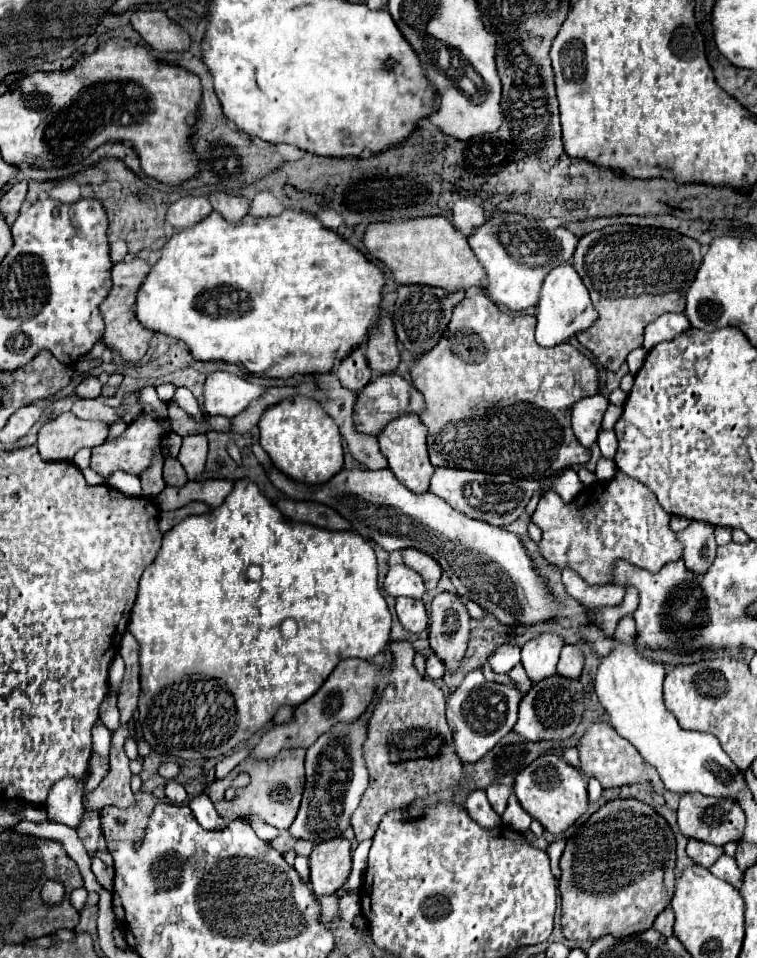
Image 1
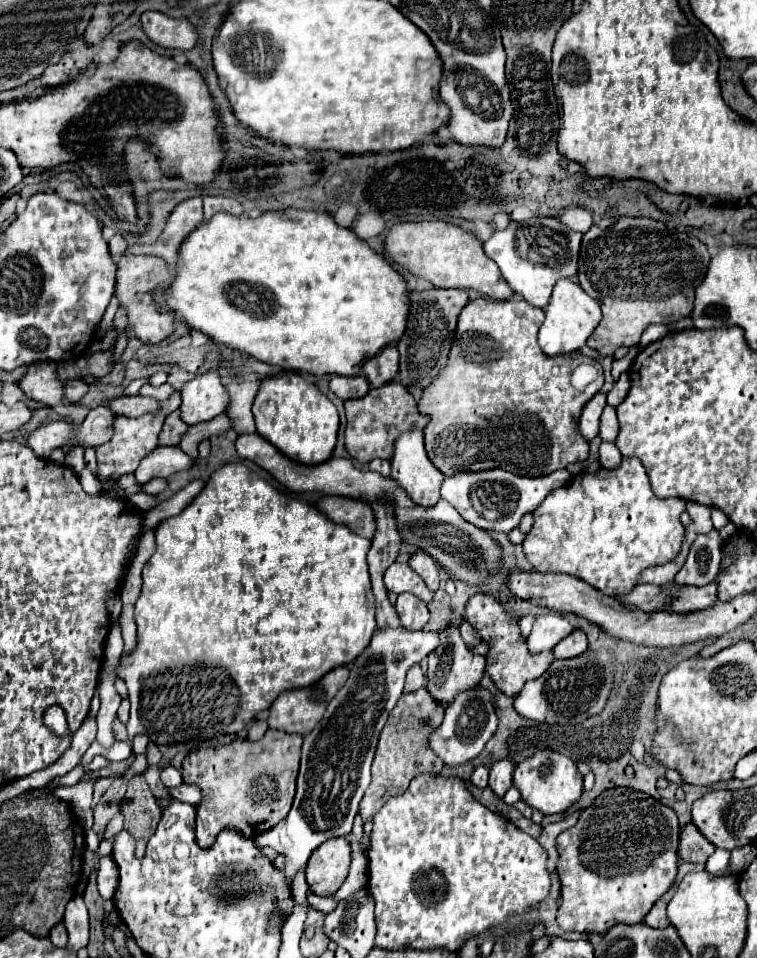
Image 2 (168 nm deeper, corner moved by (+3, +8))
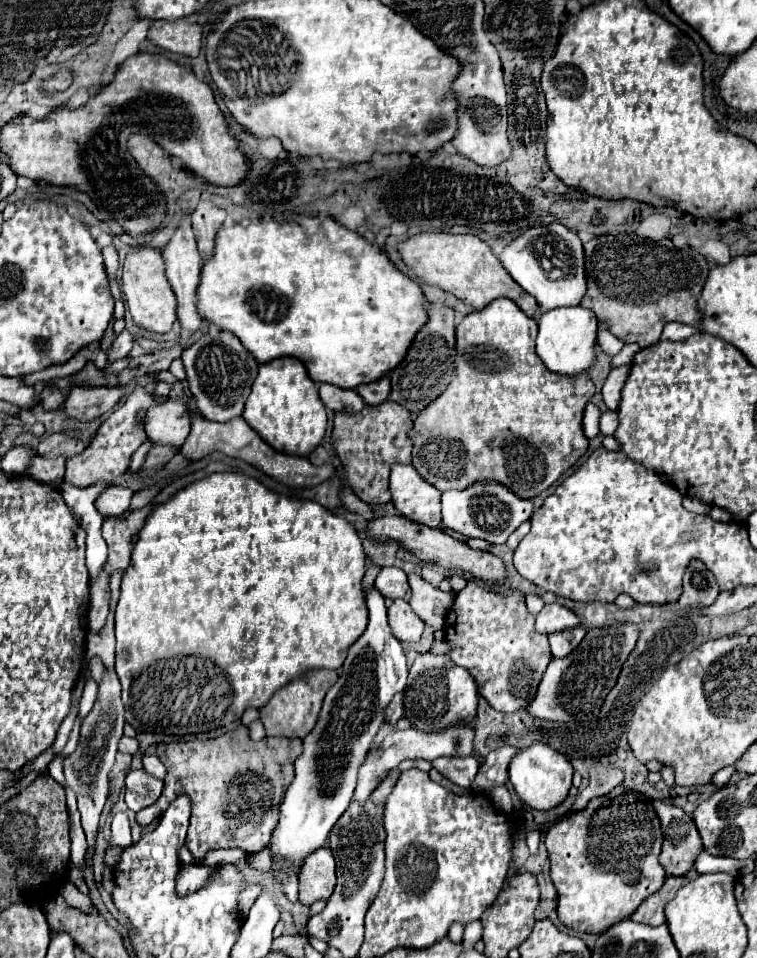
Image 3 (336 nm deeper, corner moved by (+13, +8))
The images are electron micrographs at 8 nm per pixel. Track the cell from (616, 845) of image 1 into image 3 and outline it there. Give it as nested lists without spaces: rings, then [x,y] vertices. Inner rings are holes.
[[[621,786],[607,796],[593,798],[585,810],[569,814],[549,826],[545,832],[545,848],[551,860],[551,880],[557,888],[559,920],[577,932],[601,934],[613,924],[629,918],[637,906],[665,882],[665,870],[659,864],[661,842],[663,834],[653,802],[643,794],[635,796],[635,792],[631,794]]]

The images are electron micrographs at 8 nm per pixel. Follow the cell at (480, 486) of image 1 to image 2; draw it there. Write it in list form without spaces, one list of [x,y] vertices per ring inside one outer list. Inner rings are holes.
[[[505,470],[487,472],[463,472],[445,478],[441,486],[441,498],[447,500],[467,522],[489,532],[511,532],[519,526],[525,514],[533,514],[535,508],[547,498],[549,492],[567,484],[571,474],[567,470],[557,470],[541,478],[521,478]]]

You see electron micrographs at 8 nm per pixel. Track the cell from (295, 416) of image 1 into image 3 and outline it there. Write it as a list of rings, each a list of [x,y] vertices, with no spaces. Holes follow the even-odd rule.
[[[277,358],[259,366],[243,418],[271,448],[293,456],[309,456],[321,444],[327,428],[327,412],[317,394],[317,384],[309,380],[305,366],[293,358]]]

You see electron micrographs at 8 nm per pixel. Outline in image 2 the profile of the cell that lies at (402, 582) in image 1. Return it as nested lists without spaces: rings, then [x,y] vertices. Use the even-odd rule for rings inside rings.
[[[399,562],[391,564],[385,572],[385,586],[389,592],[395,592],[395,594],[411,592],[419,596],[425,604],[433,600],[433,592],[425,588],[425,582],[417,576],[415,570],[411,570],[409,564],[399,564]]]

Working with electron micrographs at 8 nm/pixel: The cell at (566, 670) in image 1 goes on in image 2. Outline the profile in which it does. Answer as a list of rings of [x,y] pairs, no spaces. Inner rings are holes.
[[[575,630],[553,648],[553,654],[555,658],[575,658],[585,650],[587,650],[587,636],[583,630]]]

